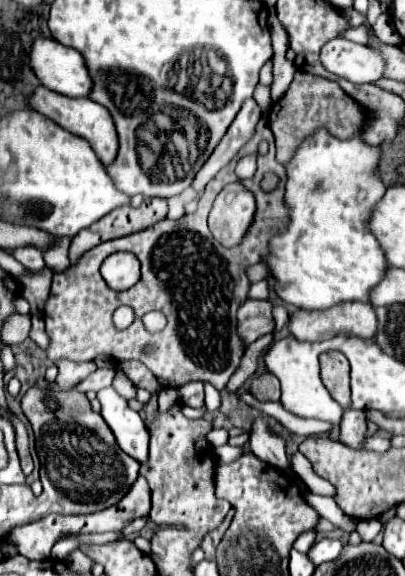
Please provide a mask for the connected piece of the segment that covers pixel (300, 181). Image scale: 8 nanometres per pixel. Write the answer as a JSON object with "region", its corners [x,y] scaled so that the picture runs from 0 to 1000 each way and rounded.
{"region":[[[785,224],[741,248],[726,273],[701,286],[701,349],[711,359],[711,391],[706,401],[667,411],[662,443],[647,450],[647,457],[667,464],[667,474],[681,484],[677,505],[696,523],[760,540],[815,536],[844,523],[909,523],[914,498],[923,498],[948,481],[948,470],[958,464],[943,446],[943,432],[933,432],[933,418],[923,418],[923,408],[904,398],[904,380],[953,328],[933,307],[938,276],[938,252],[909,252],[889,238],[844,245],[815,234],[805,224]]]}

